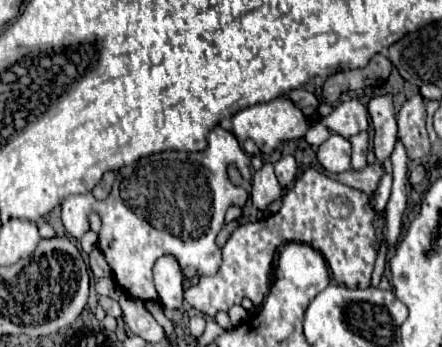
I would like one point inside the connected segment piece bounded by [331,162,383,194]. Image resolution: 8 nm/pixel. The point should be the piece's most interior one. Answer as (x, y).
(367, 179)

